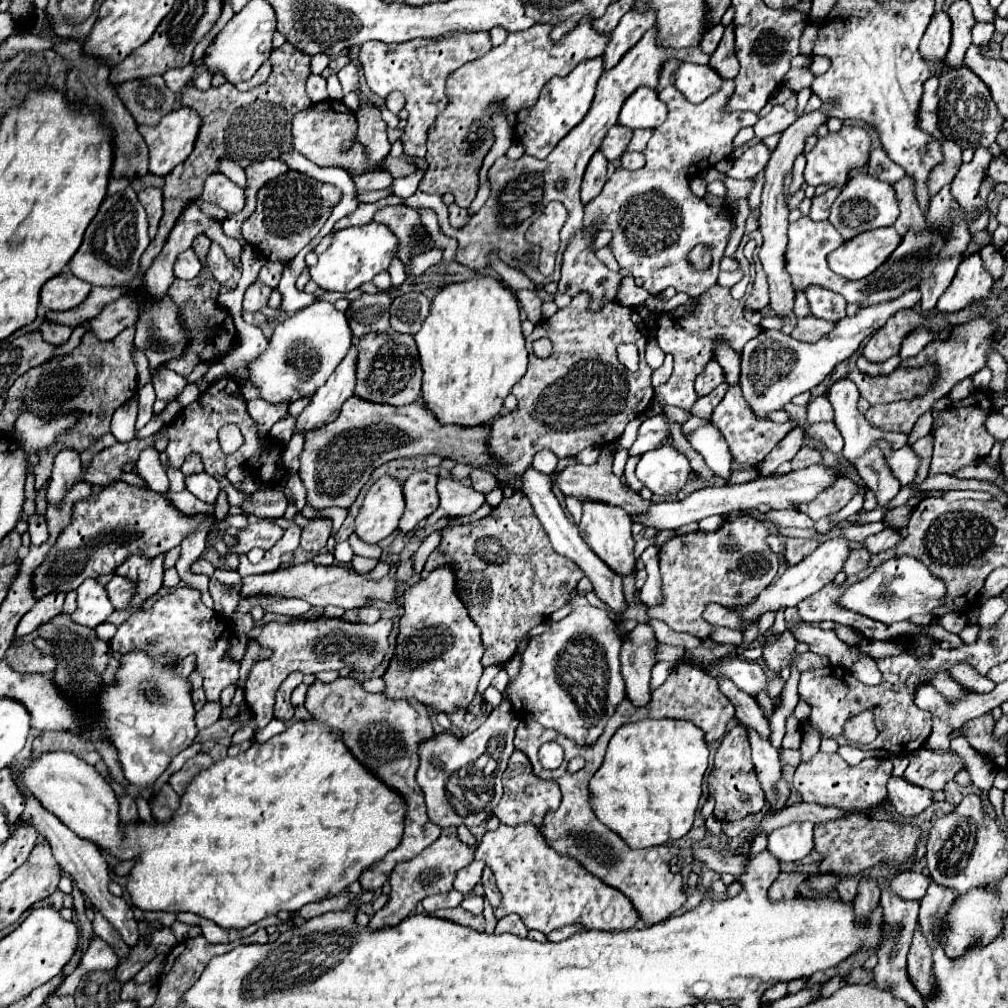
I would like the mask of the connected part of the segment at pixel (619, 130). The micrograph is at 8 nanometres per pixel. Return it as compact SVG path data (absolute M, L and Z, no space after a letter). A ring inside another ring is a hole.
M615 124L615 126L607 132L607 136L605 136L603 144L601 144L601 150L603 150L605 158L607 158L607 160L619 158L619 156L627 150L627 144L631 142L631 136L633 136L633 130L627 130L625 126Z

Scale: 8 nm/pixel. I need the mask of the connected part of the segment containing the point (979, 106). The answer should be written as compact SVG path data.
M965 66L945 72L939 78L939 130L943 138L951 138L953 142L959 142L961 148L987 148L993 156L1001 154L1001 148L997 146L995 138L1001 132L1001 126L1005 118L997 112L995 102L991 100L991 92L987 90L985 82L977 78L973 70L967 70Z

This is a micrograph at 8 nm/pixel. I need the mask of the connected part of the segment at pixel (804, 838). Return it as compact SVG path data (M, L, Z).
M795 822L775 830L769 836L769 852L779 862L797 862L813 850L813 824Z

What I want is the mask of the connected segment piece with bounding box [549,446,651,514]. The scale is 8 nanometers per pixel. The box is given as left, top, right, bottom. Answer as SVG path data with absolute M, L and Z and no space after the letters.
M605 446L601 450L601 456L597 460L597 464L593 466L567 466L565 470L555 470L549 474L549 480L553 486L557 486L565 496L577 496L581 500L599 500L599 502L607 502L607 504L615 504L615 506L623 506L623 510L627 514L639 514L639 510L647 510L647 506L651 506L651 500L641 500L639 494L635 494L627 484L623 484L613 472L611 472L611 450L613 446Z

